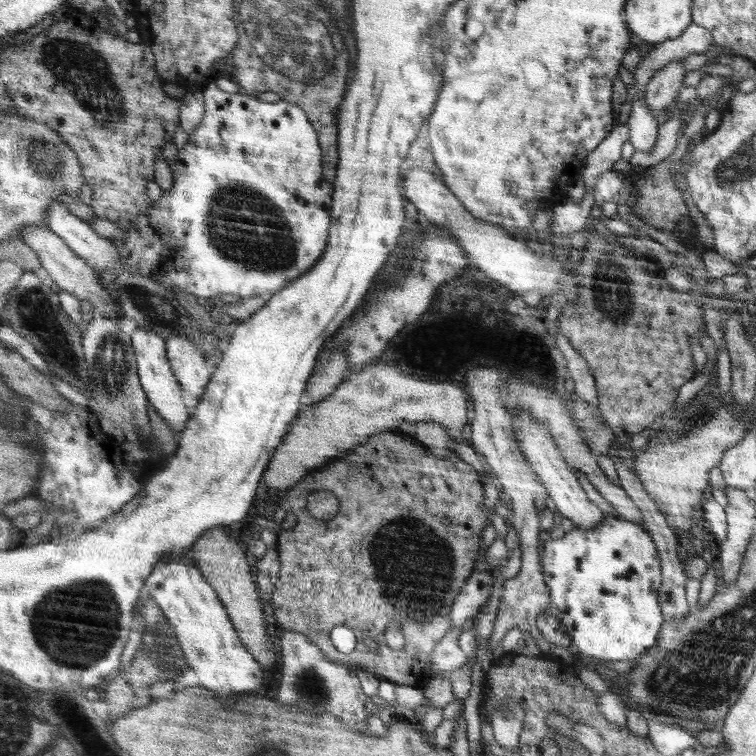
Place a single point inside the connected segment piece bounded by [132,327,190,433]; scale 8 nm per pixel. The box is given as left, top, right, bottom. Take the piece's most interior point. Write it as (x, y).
(158, 380)

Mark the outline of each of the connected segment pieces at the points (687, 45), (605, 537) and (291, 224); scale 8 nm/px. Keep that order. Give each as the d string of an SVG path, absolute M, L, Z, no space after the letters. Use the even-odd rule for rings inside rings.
M692 23L687 26L679 37L657 43L654 50L641 57L634 74L634 84L626 86L629 100L644 99L646 86L654 72L665 67L670 61L685 59L690 54L705 53L712 45L711 32L699 24Z
M605 513L602 522L591 529L578 529L567 526L565 536L558 539L552 539L544 544L541 556L541 566L544 576L544 582L550 592L550 601L561 612L561 624L571 637L573 650L581 656L591 656L605 660L631 660L638 658L641 654L647 652L647 649L655 646L659 641L659 634L662 632L663 613L659 605L659 590L662 583L662 562L655 541L643 527L635 522L622 519L620 516Z
M216 82L208 83L202 94L205 114L198 128L188 135L188 141L184 144L184 148L180 148L176 154L176 162L171 168L174 179L171 189L165 190L161 194L160 200L154 201L149 206L149 211L143 217L145 222L136 221L133 223L135 226L133 229L136 230L124 234L123 239L114 238L112 240L119 254L119 265L115 266L115 270L125 268L133 274L147 276L168 290L194 294L205 304L208 302L204 302L204 300L212 300L213 296L220 296L220 294L250 298L250 296L265 292L276 293L317 264L319 258L326 252L327 240L331 234L331 206L334 204L333 183L328 182L327 177L323 174L323 152L319 145L318 132L312 126L306 111L286 100L264 102L264 98L244 92L230 94L230 92L224 92L217 88Z

